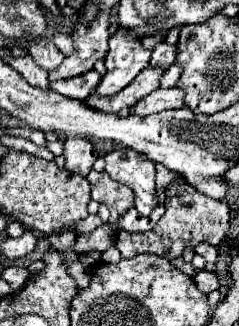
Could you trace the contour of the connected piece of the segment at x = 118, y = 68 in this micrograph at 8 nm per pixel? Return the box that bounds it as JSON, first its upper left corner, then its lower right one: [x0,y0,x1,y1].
[96,27,152,95]

